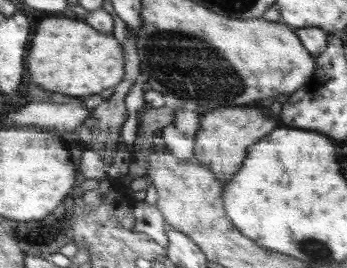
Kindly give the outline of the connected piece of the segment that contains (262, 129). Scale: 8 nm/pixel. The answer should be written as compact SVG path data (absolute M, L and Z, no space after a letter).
M261 105L231 106L204 112L199 123L199 129L195 133L195 149L193 158L200 160L210 171L227 183L233 175L243 166L248 151L265 135L271 134L277 127L277 119L263 111Z

